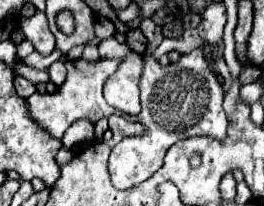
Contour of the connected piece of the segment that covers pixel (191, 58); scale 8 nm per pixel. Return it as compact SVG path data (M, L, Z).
M145 18L139 24L139 28L149 40L149 48L143 54L145 66L139 82L143 108L137 116L126 116L121 111L117 112L117 115L123 115L123 118L130 121L143 122L147 132L137 138L124 138L115 145L115 150L111 150L109 174L113 186L119 190L127 190L153 176L161 168L167 148L175 144L179 138L189 136L211 136L217 140L227 138L227 118L221 108L223 88L217 80L215 70L203 58L203 48L195 48L193 52L185 54L177 64L159 66L159 62L151 58L151 52L164 39L161 26L155 24L152 19Z

